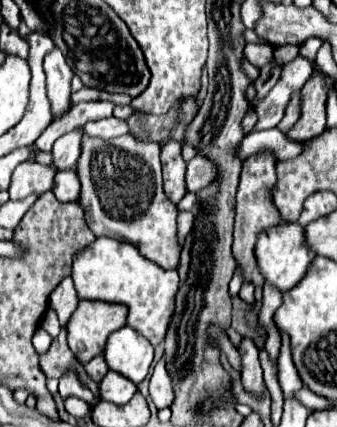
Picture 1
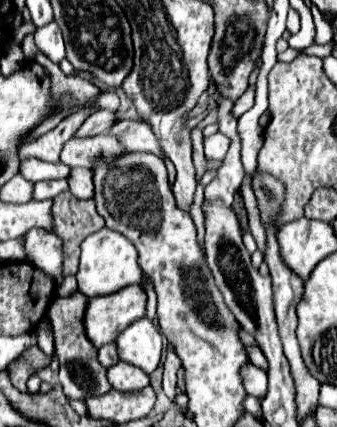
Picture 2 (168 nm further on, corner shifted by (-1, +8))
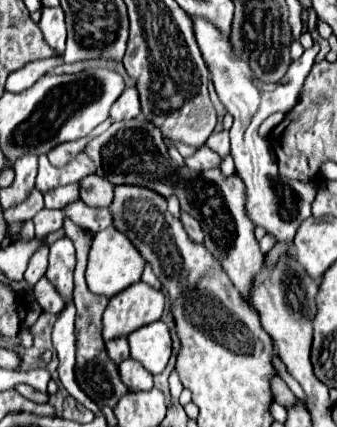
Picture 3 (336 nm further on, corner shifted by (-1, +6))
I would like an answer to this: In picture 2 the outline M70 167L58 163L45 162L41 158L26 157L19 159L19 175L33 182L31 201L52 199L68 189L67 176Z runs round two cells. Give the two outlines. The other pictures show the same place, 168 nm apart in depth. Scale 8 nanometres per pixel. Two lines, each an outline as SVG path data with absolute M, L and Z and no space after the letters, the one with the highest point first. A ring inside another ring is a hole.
M26 157L19 159L19 175L30 182L44 180L66 179L70 167L58 161L58 163L45 162L41 158Z
M65 179L44 180L33 183L31 201L42 201L52 199L60 192L68 189L68 183Z

